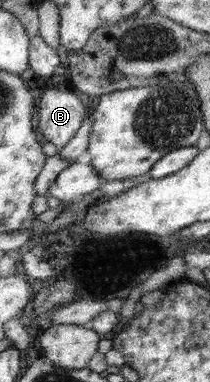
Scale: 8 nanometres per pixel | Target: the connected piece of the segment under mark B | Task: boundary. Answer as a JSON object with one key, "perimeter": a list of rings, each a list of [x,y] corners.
{"perimeter":[[[63,85],[60,87],[51,87],[45,89],[39,103],[37,103],[37,118],[39,131],[45,136],[45,142],[54,144],[58,151],[62,151],[69,141],[80,131],[85,119],[89,117],[87,107],[83,101],[76,95],[76,90],[71,86]]]}

